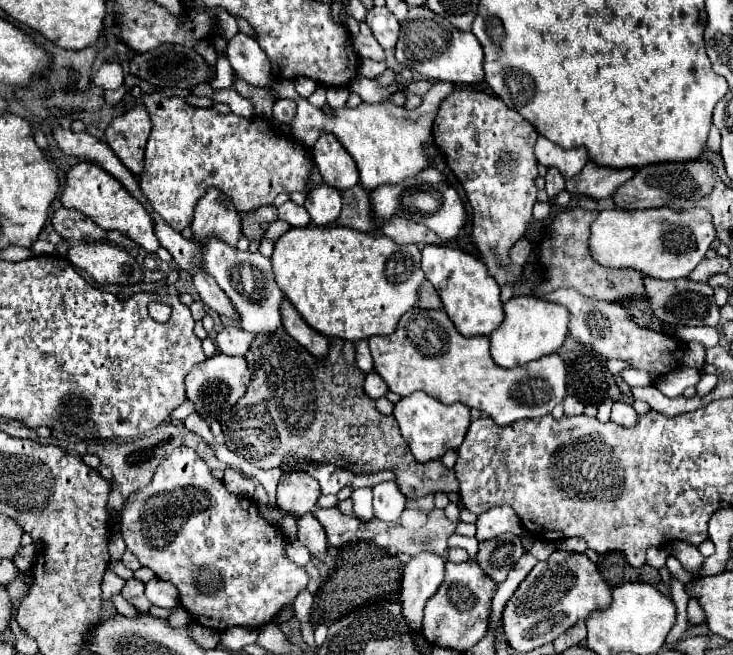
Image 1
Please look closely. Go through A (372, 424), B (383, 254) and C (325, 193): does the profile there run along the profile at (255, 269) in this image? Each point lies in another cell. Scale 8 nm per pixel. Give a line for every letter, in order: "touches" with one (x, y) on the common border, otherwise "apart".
A: touches (268, 332)
B: touches (276, 279)
C: apart

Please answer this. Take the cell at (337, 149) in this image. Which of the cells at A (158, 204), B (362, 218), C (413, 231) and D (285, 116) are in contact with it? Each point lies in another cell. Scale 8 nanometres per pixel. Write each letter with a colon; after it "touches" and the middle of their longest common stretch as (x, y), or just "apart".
A: touches (312, 158)
B: touches (352, 188)
C: apart
D: apart

